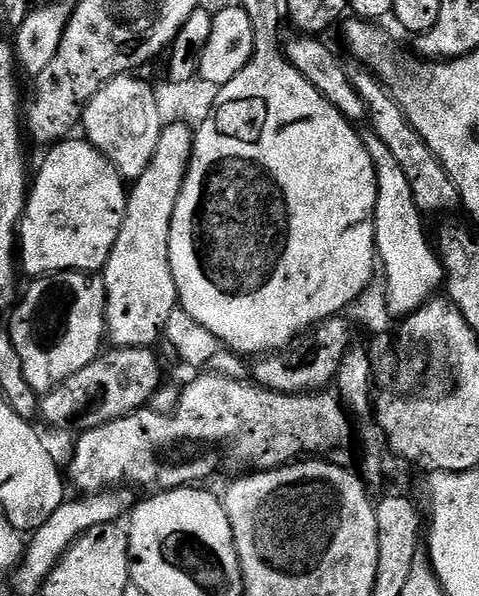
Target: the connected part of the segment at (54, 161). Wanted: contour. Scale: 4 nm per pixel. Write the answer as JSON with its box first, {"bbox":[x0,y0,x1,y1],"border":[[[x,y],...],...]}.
{"bbox":[17,137,128,277],"border":[[[68,137],[52,146],[27,192],[27,203],[17,228],[17,259],[21,271],[30,277],[42,277],[57,271],[102,272],[117,241],[127,208],[128,188],[119,171],[86,138]]]}

